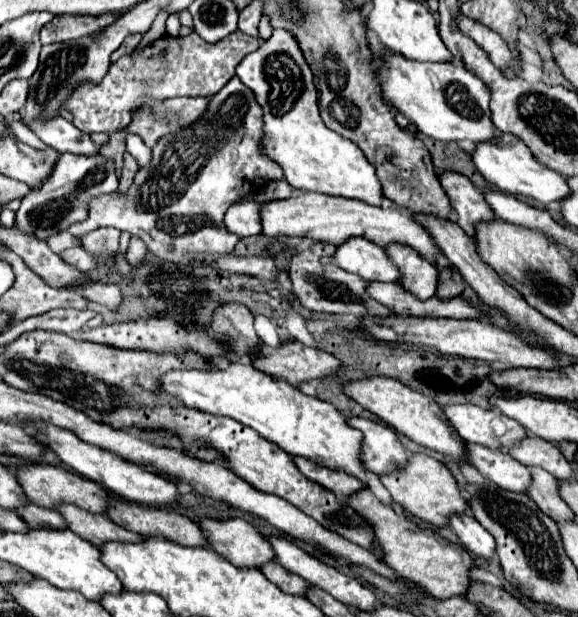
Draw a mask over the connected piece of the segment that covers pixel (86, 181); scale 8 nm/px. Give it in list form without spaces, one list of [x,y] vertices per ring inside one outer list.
[[[62,154],[44,186],[40,190],[30,190],[30,194],[22,198],[20,210],[16,212],[16,226],[22,232],[32,232],[40,240],[46,240],[66,230],[70,224],[84,220],[86,204],[90,202],[92,196],[102,192],[114,192],[116,188],[118,188],[116,166],[112,166],[110,158],[104,158],[102,154],[94,156]]]

